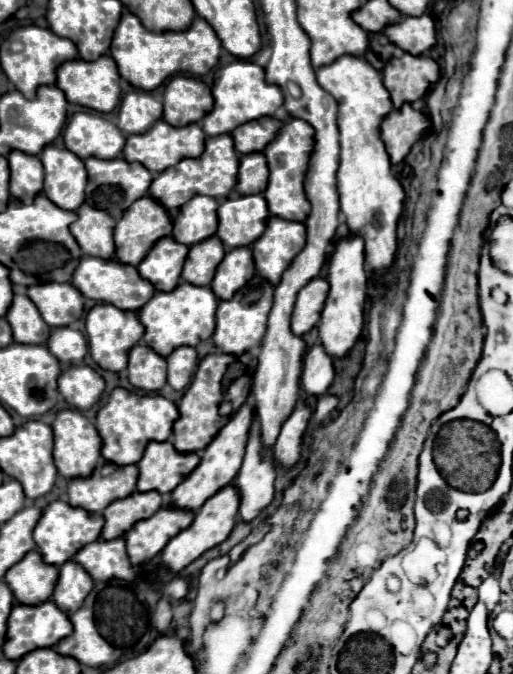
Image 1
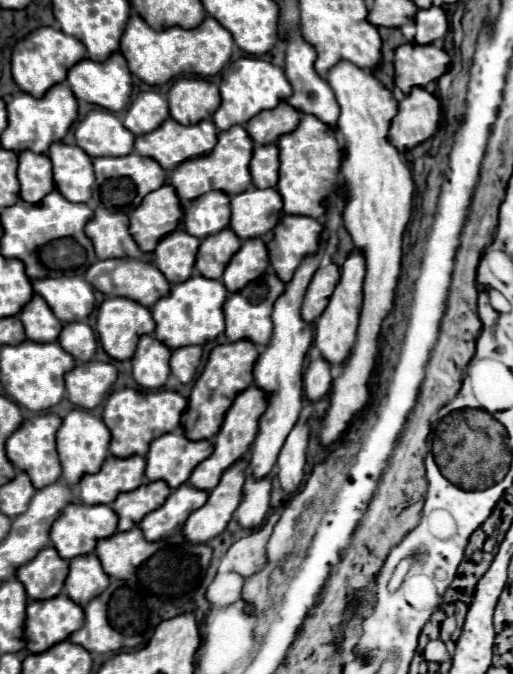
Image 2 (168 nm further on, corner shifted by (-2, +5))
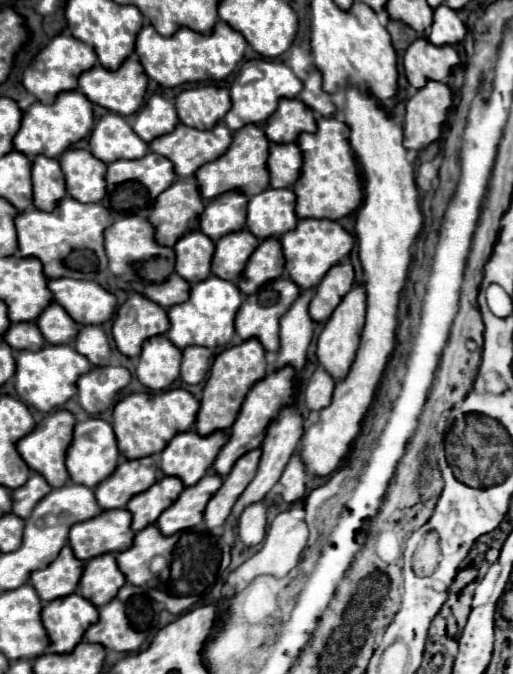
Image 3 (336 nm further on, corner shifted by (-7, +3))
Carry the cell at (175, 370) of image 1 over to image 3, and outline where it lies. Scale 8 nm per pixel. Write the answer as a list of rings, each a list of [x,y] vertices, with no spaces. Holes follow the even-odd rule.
[[[191,345],[183,349],[183,363],[181,363],[181,379],[189,385],[201,383],[211,365],[211,351],[207,347]]]

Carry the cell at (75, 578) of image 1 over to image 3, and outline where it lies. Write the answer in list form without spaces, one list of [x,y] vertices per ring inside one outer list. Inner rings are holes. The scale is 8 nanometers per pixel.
[[[103,553],[87,561],[79,583],[79,591],[85,599],[95,603],[95,607],[101,607],[109,603],[123,585],[125,575],[119,571],[115,555]]]

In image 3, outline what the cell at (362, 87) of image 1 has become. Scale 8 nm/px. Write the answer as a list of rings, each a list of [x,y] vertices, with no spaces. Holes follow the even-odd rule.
[[[349,87],[345,97],[345,123],[351,127],[349,141],[365,175],[365,203],[357,211],[355,231],[359,243],[359,259],[365,273],[367,321],[349,375],[335,385],[331,405],[319,411],[319,421],[305,429],[299,443],[297,451],[301,461],[305,469],[315,477],[327,477],[339,467],[341,459],[349,453],[349,447],[361,429],[363,415],[373,403],[377,383],[381,381],[389,355],[395,349],[397,305],[411,263],[409,249],[423,227],[413,167],[405,159],[407,151],[403,147],[403,127],[395,125],[389,113],[379,107],[373,97],[363,95],[355,87]]]

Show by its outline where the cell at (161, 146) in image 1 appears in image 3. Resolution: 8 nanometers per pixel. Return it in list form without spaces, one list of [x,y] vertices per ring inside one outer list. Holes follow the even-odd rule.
[[[179,123],[175,127],[175,131],[161,135],[159,139],[153,139],[149,143],[149,147],[151,147],[151,151],[171,159],[171,163],[175,165],[175,173],[179,177],[193,177],[201,165],[221,157],[227,151],[227,147],[231,145],[231,141],[233,141],[233,133],[225,123],[217,123],[211,131],[199,131],[199,129],[193,129],[193,127]]]

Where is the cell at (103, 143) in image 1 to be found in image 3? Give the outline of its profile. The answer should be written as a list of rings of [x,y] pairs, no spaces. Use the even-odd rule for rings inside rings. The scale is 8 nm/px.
[[[107,113],[95,123],[89,145],[91,153],[103,163],[113,163],[117,159],[141,159],[149,151],[149,145],[139,139],[117,113]]]

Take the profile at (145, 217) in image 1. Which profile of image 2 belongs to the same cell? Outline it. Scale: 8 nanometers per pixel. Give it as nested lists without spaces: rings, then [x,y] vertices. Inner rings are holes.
[[[162,185],[148,193],[130,213],[130,235],[140,251],[152,253],[162,237],[172,233],[182,219],[182,207],[174,187]]]

